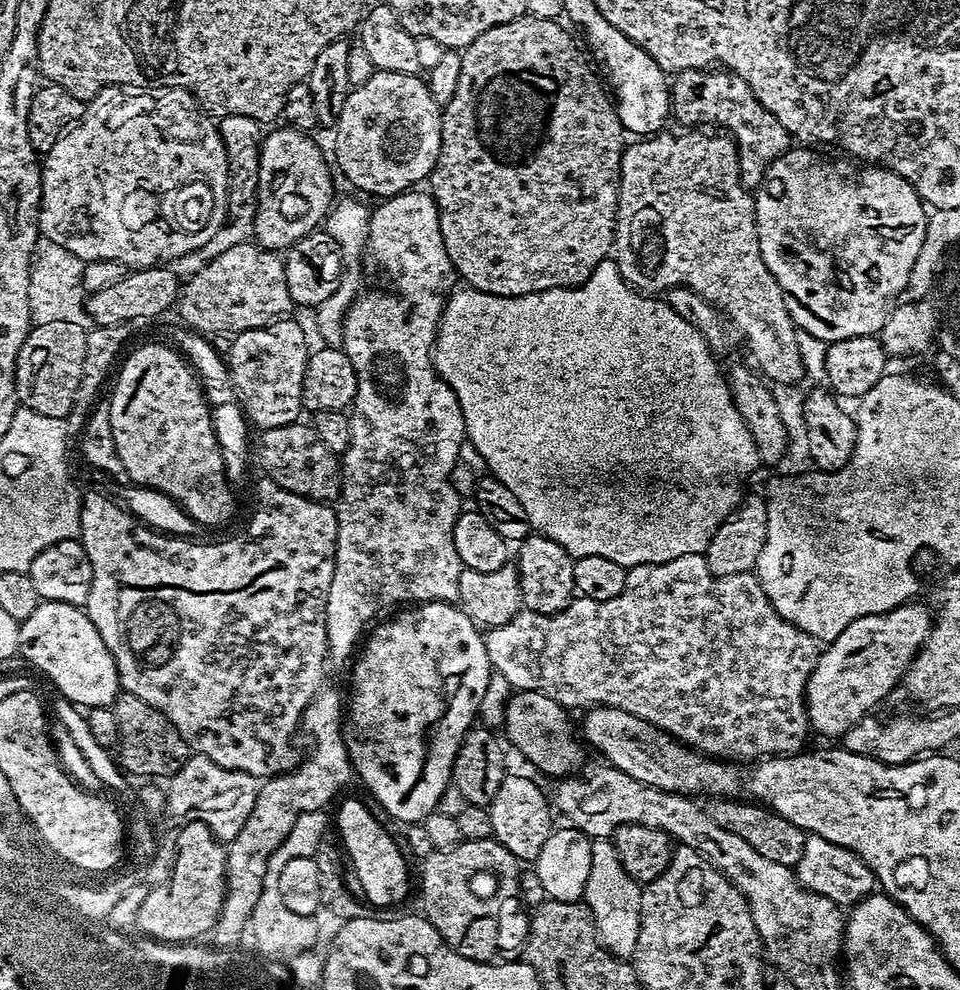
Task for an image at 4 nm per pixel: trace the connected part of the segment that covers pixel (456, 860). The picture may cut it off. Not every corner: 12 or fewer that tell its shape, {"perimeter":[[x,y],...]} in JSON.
{"perimeter":[[494,838],[433,850],[423,915],[462,958],[515,961],[522,868]]}

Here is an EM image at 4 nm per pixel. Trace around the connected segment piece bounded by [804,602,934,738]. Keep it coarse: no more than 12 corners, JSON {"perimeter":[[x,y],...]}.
{"perimeter":[[924,604],[858,618],[804,687],[843,737],[897,691],[934,623]]}

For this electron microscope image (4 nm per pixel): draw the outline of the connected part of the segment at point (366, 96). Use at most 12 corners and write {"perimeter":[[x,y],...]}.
{"perimeter":[[419,75],[355,85],[334,164],[375,198],[427,181],[441,105]]}

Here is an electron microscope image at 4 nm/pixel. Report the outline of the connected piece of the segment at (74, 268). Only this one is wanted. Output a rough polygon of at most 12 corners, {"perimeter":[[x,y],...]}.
{"perimeter":[[39,237],[30,278],[34,326],[95,325],[85,261]]}

